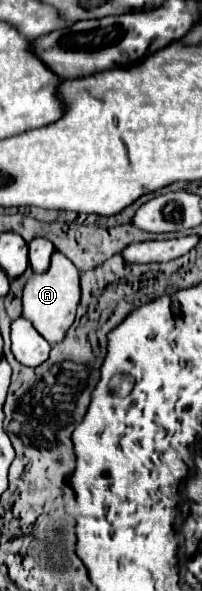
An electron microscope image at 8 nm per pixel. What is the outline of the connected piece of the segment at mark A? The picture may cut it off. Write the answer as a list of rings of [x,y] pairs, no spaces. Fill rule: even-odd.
[[[54,251],[50,269],[34,275],[24,285],[22,317],[30,319],[32,325],[40,331],[40,335],[48,343],[60,343],[76,319],[78,303],[80,303],[80,271],[76,269],[76,265],[66,255],[62,255],[60,251]]]

